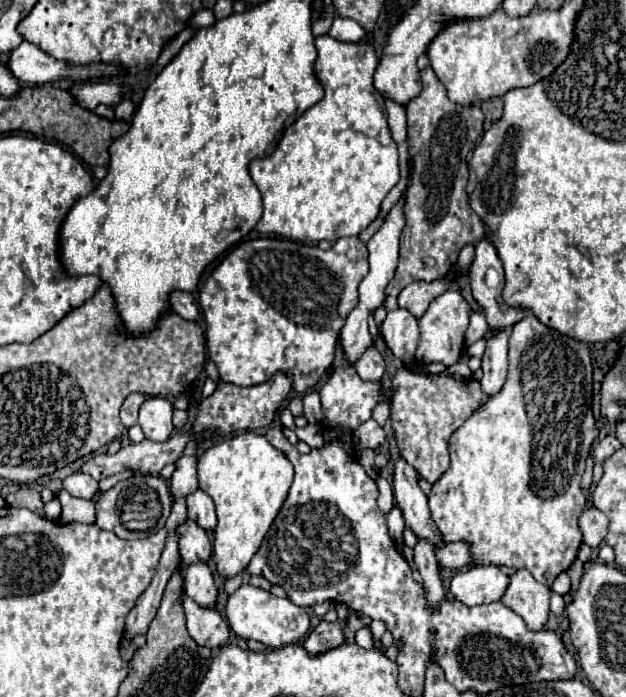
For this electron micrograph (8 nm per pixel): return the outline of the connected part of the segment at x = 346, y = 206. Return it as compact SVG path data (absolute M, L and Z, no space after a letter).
M329 34L317 36L315 46L319 52L315 72L325 88L325 96L285 130L271 156L257 158L249 166L251 178L263 196L263 216L257 222L257 232L309 244L317 244L319 240L335 242L341 236L357 236L377 218L383 198L399 182L397 144L387 126L383 100L373 86L373 74L379 64L375 48L369 40L347 44Z

